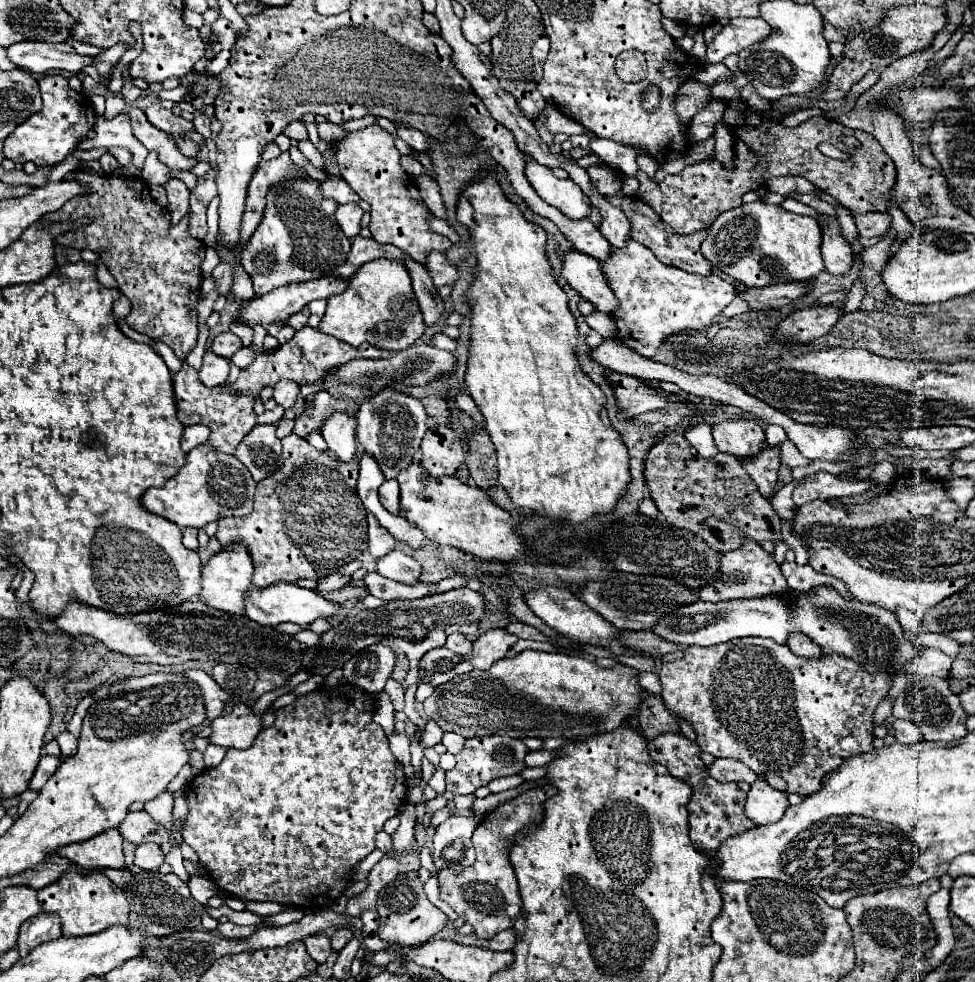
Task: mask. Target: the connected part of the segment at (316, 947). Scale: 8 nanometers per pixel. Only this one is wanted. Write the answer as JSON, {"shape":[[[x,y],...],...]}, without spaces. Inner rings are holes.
{"shape":[[[314,934],[314,936],[306,938],[304,944],[306,944],[308,954],[310,954],[318,964],[324,964],[326,958],[330,956],[330,952],[332,952],[330,938],[328,938],[328,936],[322,936],[322,934]]]}

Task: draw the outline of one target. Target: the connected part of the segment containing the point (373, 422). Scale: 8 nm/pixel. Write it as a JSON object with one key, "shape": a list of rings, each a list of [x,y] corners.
{"shape":[[[384,390],[378,396],[364,402],[358,410],[358,430],[356,442],[368,452],[384,472],[386,480],[396,478],[410,462],[414,452],[420,448],[420,442],[426,432],[426,410],[420,400],[404,396],[396,390]]]}

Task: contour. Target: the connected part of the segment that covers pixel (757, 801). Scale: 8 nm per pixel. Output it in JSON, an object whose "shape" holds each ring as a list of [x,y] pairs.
{"shape":[[[758,778],[752,788],[748,790],[748,818],[754,820],[758,826],[778,822],[788,808],[788,794],[772,788],[768,782]]]}

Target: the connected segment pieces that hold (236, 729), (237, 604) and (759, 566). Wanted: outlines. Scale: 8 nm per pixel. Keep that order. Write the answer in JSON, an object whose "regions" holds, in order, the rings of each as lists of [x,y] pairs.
{"regions":[[[[244,702],[236,704],[228,716],[212,720],[212,734],[208,740],[226,748],[248,748],[262,730],[262,718],[254,714]]],[[[234,542],[228,548],[222,548],[218,554],[214,554],[206,566],[202,566],[202,602],[224,610],[224,612],[232,612],[232,614],[244,614],[244,592],[248,592],[248,588],[252,586],[252,560],[250,560],[250,552],[242,542]]],[[[750,538],[744,540],[744,544],[738,550],[724,552],[720,562],[722,562],[722,568],[720,568],[718,580],[714,580],[710,586],[700,590],[702,602],[722,602],[722,600],[732,600],[732,598],[762,598],[762,596],[764,598],[770,598],[770,596],[782,598],[790,592],[774,556]]]]}

